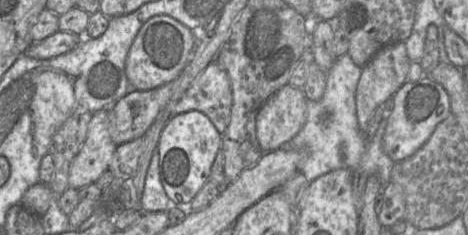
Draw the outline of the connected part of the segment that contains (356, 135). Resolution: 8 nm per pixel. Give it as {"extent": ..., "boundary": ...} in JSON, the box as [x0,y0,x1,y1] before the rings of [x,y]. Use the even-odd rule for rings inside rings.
{"extent":[280,54,395,186],"boundary":[[[349,54],[338,57],[327,71],[326,89],[323,97],[319,101],[307,101],[307,119],[304,126],[294,138],[280,148],[306,151],[306,158],[300,164],[299,171],[305,175],[309,182],[341,168],[348,168],[353,173],[367,173],[368,177],[376,175],[383,186],[391,181],[391,170],[395,162],[383,151],[383,137],[388,119],[382,118],[372,140],[365,139],[365,135],[358,125],[356,90],[362,70],[363,67],[356,65]],[[342,143],[346,144],[344,156],[340,152]]]}

